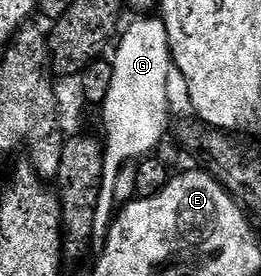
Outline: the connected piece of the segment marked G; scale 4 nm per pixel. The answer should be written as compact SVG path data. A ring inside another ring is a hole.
M143 16L121 32L115 55L112 55L113 82L109 94L100 106L106 129L104 136L104 182L98 203L98 215L94 215L93 246L103 246L114 220L114 185L119 172L128 161L140 161L153 154L167 138L172 123L168 101L168 73L173 69L169 36L161 18Z

